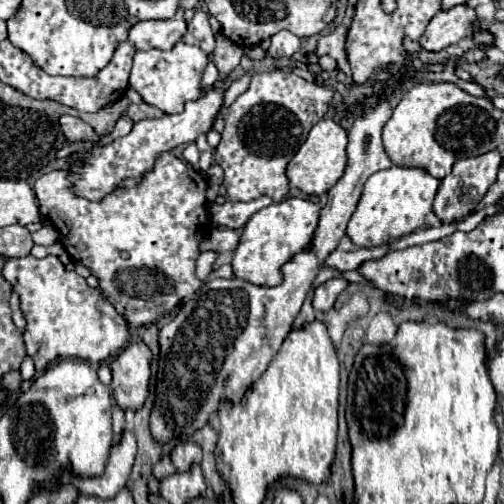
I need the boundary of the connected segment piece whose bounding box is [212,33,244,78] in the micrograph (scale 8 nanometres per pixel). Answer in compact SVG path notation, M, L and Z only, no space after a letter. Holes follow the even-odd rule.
M221 33L217 34L215 38L217 38L216 49L214 49L214 59L212 61L216 65L220 76L224 78L238 67L238 63L244 55L244 49L236 47L236 43L230 43L227 37ZM236 49L238 49L238 55L236 55Z

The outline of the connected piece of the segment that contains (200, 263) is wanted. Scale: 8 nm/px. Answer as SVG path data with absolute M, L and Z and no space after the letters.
M204 251L204 253L198 257L198 261L196 261L196 275L198 275L202 281L206 281L206 279L210 277L212 265L214 265L214 261L216 261L218 257L220 257L218 251Z

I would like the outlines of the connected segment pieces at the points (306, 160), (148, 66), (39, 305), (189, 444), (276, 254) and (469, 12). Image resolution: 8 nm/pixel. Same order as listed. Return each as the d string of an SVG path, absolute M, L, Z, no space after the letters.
M332 119L318 121L312 129L300 151L294 155L294 159L288 163L286 175L292 185L296 185L306 195L320 195L326 193L344 173L346 167L346 143L348 135L342 125L338 125Z
M184 41L176 43L176 47L172 47L170 51L136 51L134 67L130 73L130 87L134 87L148 105L158 107L164 113L180 113L186 101L196 101L198 97L202 97L200 79L206 65L208 55L200 51L200 47L188 45Z
M32 255L8 259L2 275L12 283L20 295L20 309L26 319L24 345L32 357L36 371L44 371L56 359L80 357L88 363L98 363L114 355L130 339L132 329L116 313L116 309L102 299L98 289L90 289L86 281L66 271L58 257L36 259Z
M180 441L170 451L170 459L172 459L174 469L188 471L192 463L200 463L202 461L202 449L194 441Z
M290 197L286 201L264 207L256 215L252 215L252 219L244 225L240 245L232 259L236 277L242 277L250 283L266 285L266 287L280 285L282 283L282 265L312 245L320 209L322 207L316 201Z
M466 5L452 7L448 11L438 11L428 23L418 43L424 51L442 51L458 43L462 37L472 35L474 21L476 21L476 13Z

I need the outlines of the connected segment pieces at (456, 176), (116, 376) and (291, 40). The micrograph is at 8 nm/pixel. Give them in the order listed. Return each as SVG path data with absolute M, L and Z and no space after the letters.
M498 149L488 151L484 155L476 155L476 157L464 157L458 159L450 171L450 175L446 175L440 181L436 199L434 199L434 213L442 223L452 223L452 221L460 221L464 219L468 213L474 211L476 203L484 197L484 193L488 191L488 187L496 181L498 169L502 165L502 155Z
M142 341L126 345L112 361L114 399L122 409L140 409L144 405L152 375L150 365L152 351Z
M280 31L272 37L268 53L272 59L282 59L282 57L292 57L294 53L300 51L300 39L292 35L290 31Z

